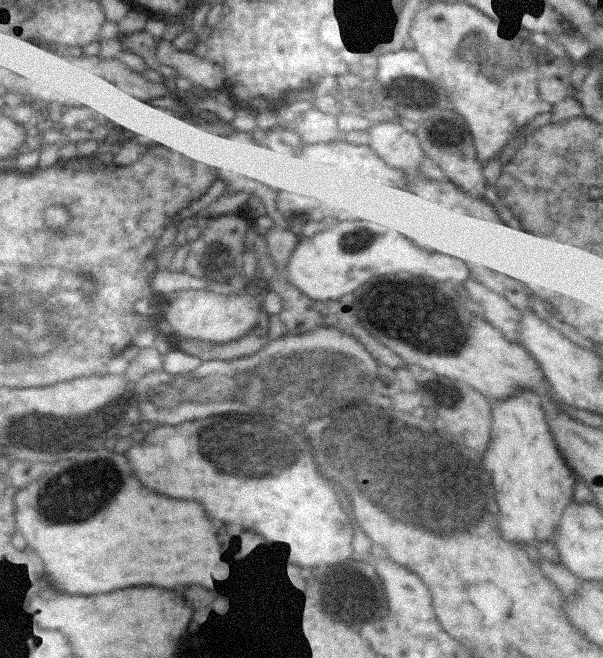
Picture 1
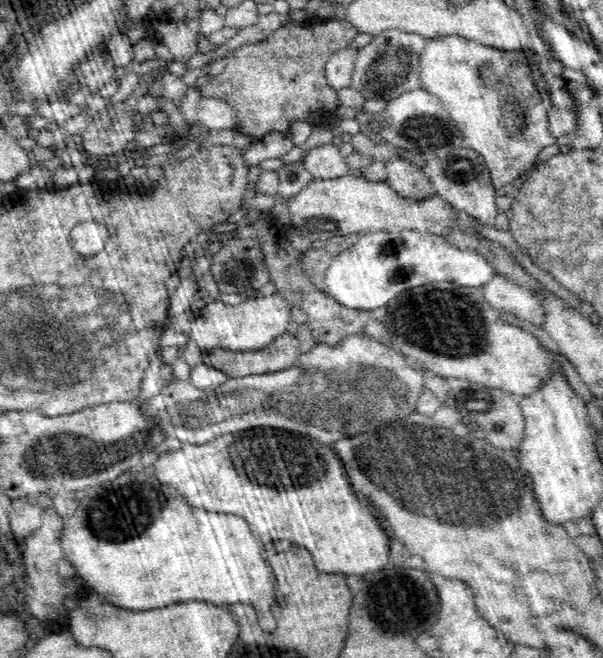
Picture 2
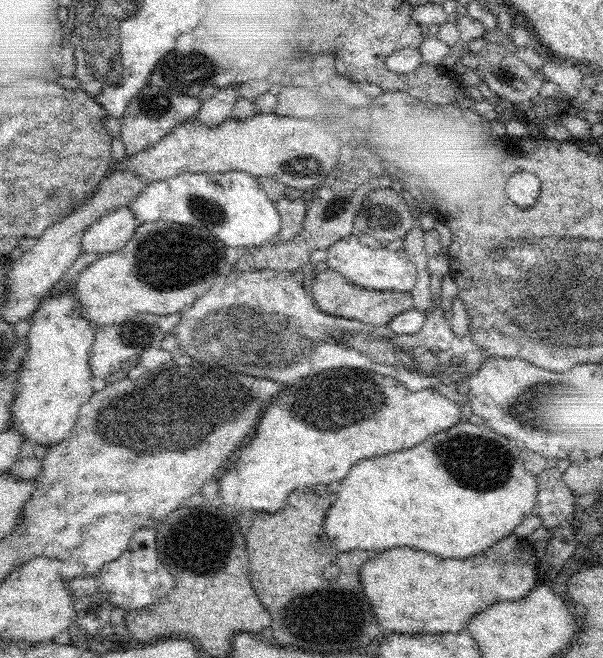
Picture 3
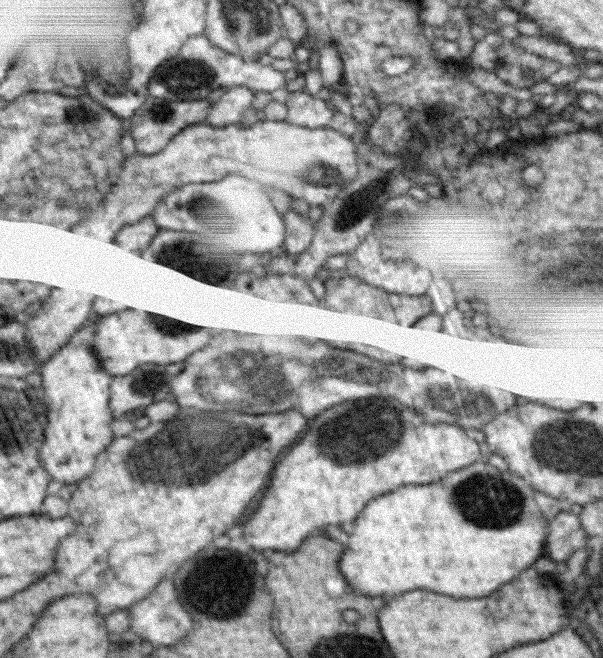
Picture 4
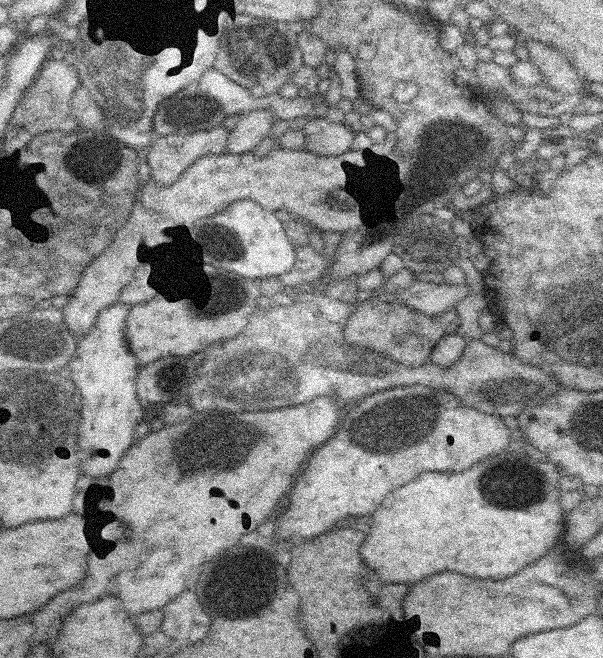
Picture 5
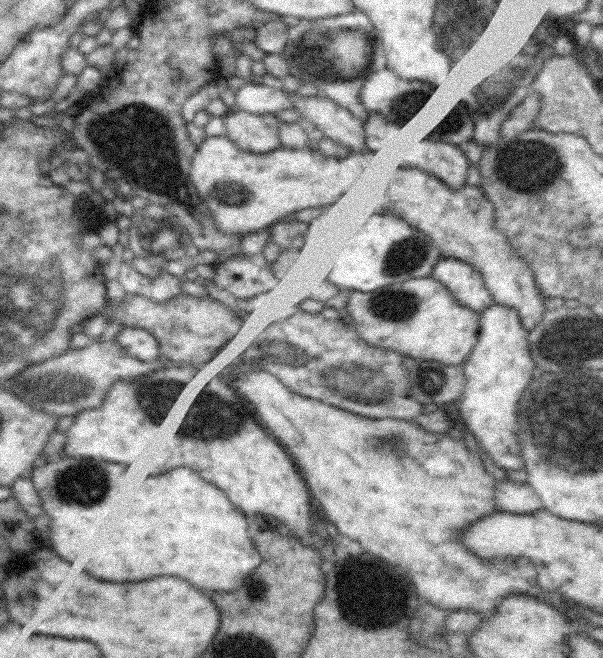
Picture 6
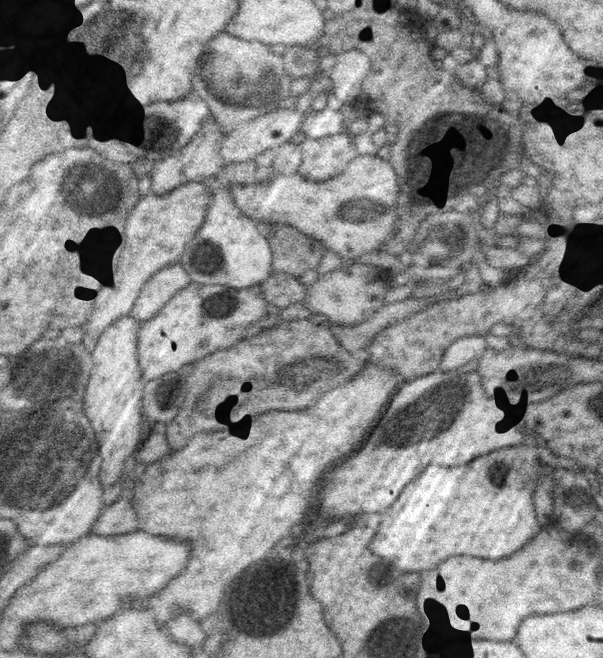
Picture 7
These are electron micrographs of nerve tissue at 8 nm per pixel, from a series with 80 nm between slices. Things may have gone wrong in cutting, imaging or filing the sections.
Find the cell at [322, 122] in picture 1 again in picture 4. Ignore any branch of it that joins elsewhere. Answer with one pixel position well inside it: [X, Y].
[309, 110]

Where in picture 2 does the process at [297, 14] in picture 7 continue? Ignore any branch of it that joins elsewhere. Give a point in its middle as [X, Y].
[491, 23]

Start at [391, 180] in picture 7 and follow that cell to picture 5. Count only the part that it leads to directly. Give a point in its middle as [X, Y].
[337, 194]

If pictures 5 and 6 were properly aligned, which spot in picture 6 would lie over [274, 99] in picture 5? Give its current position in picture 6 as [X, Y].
[319, 96]

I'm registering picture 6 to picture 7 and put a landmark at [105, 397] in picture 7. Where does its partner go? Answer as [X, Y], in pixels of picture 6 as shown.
[503, 367]

